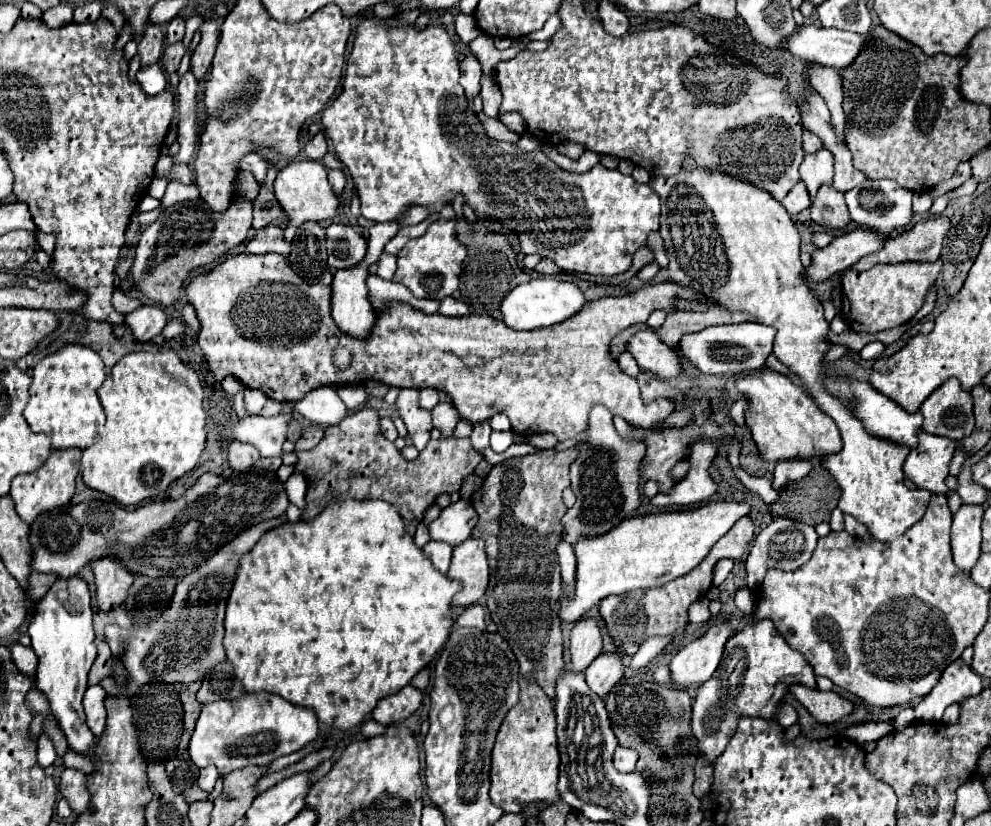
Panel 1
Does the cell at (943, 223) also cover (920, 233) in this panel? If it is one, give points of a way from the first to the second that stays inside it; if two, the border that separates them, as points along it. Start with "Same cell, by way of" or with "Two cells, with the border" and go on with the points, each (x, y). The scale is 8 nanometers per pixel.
Same cell, by way of (932, 228)

